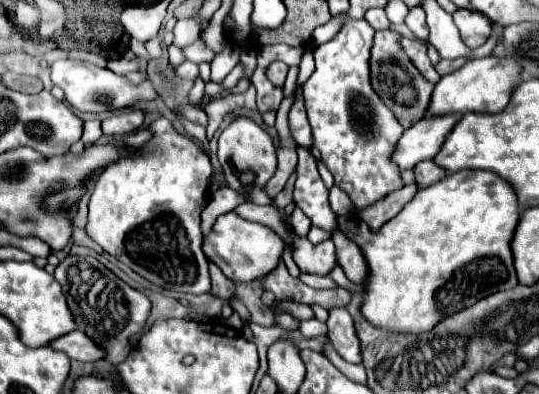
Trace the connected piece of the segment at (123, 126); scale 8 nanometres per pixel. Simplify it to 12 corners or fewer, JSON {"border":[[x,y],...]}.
{"border":[[127,110],[105,118],[105,136],[125,136],[143,126],[143,112]]}

